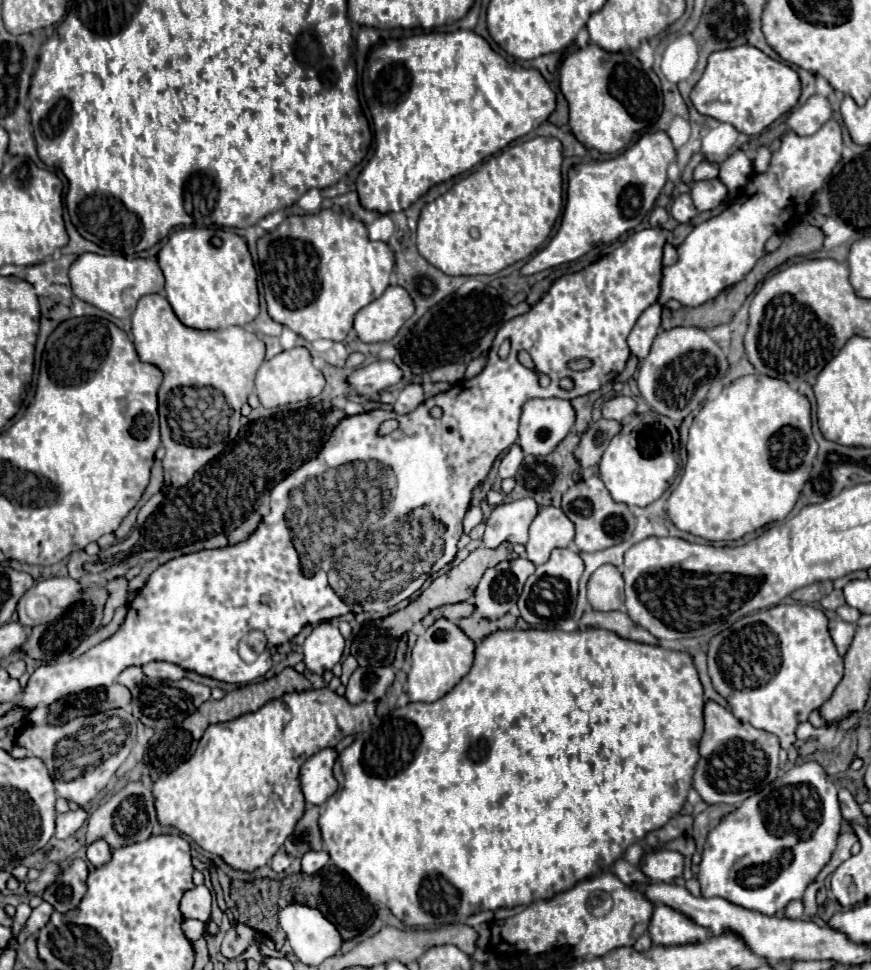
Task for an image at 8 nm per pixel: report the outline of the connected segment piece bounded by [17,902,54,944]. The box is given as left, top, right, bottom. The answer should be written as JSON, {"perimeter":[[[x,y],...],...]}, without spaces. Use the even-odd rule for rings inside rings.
{"perimeter":[[[42,902],[38,908],[32,910],[32,916],[28,918],[24,930],[20,932],[20,936],[17,937],[18,942],[21,944],[30,936],[30,934],[36,934],[48,920],[50,920],[50,914],[54,912],[54,908],[48,904],[48,902]]]}

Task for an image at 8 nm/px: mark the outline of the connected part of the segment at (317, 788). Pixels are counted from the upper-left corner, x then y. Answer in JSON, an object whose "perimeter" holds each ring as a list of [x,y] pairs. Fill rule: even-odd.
{"perimeter":[[[324,748],[316,756],[312,756],[300,772],[302,792],[308,804],[322,806],[338,788],[334,778],[334,762],[338,758],[336,748]]]}

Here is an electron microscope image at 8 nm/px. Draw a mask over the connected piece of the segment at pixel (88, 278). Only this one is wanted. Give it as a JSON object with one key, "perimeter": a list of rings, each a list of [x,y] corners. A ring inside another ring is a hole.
{"perimeter":[[[92,252],[80,254],[72,262],[68,276],[70,276],[72,292],[80,300],[84,300],[116,318],[130,318],[136,308],[136,302],[142,296],[161,293],[165,287],[164,274],[160,270],[157,257],[132,256],[132,258],[126,258],[126,256],[120,256],[114,252],[109,253],[108,256],[100,256],[100,254],[92,254]]]}

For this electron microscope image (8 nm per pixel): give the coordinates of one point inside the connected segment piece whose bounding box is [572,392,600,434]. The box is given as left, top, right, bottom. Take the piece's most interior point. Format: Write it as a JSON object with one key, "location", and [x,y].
{"location":[583,404]}

